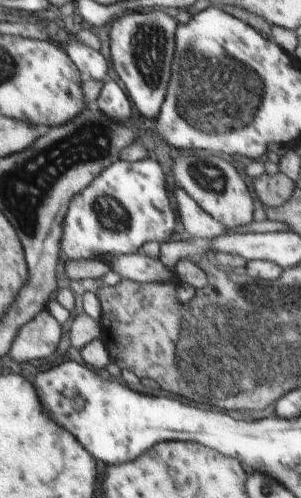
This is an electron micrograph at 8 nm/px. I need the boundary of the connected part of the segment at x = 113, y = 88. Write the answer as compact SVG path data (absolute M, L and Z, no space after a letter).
M110 78L104 81L103 90L95 103L97 108L103 111L103 114L115 122L127 124L131 119L132 108L127 94L123 92L123 88L117 82Z

